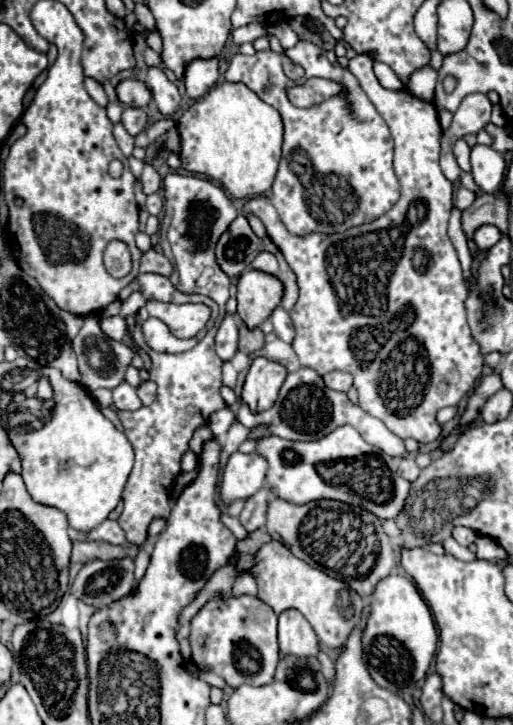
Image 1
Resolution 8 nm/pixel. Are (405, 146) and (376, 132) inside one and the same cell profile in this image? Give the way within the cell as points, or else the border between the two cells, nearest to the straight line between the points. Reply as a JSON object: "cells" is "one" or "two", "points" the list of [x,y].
{"cells":"two","points":[[399,201],[401,186],[393,167],[395,144],[390,129],[382,115],[376,110],[376,106],[368,98],[366,92],[362,90],[358,81]]}

